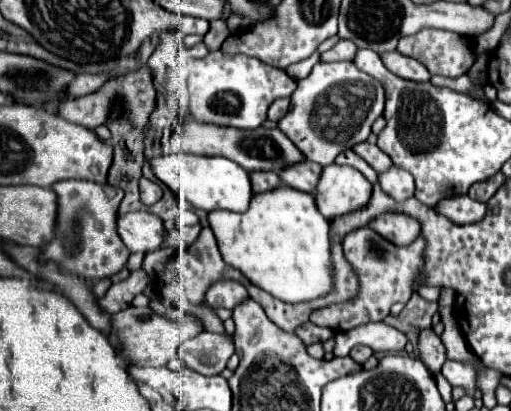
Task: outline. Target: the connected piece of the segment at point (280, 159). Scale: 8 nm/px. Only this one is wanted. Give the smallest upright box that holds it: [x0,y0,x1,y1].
[169,118,305,172]

